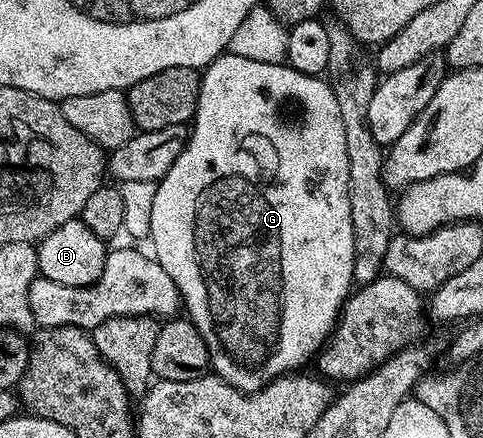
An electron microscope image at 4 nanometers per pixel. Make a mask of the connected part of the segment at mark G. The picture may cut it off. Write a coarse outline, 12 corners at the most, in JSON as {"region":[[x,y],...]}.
{"region":[[224,53],[149,243],[238,391],[355,283],[326,78]]}

